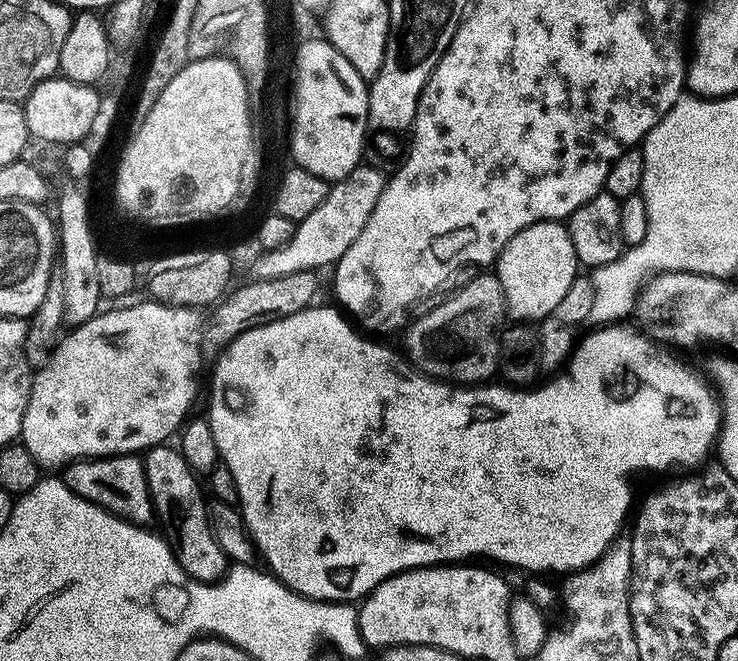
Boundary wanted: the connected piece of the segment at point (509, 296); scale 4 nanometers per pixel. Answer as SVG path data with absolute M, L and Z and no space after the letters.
M549 222L518 233L496 261L494 274L500 280L509 313L522 320L520 322L541 322L559 313L566 294L570 294L570 286L574 286L578 278L576 271L581 268L567 227L560 222Z

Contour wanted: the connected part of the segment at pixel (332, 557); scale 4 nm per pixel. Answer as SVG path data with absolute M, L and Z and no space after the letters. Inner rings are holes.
M311 306L311 307L309 307L309 308L307 308L307 309L305 309L305 311L304 311L304 312L300 312L300 313L296 313L296 314L294 314L294 315L293 315L293 316L292 316L292 317L286 317L286 318L285 318L285 319L284 319L284 320L278 320L278 319L276 319L276 320L275 320L275 321L273 321L273 322L272 322L272 323L271 323L271 324L264 324L264 325L262 325L262 326L261 326L261 327L260 327L260 328L254 328L254 329L250 329L250 330L249 330L249 331L248 331L248 332L246 332L246 333L242 333L242 334L241 334L241 336L240 336L240 337L239 337L239 338L237 338L237 340L235 340L235 341L233 341L233 343L232 343L232 344L230 344L230 345L229 345L229 346L228 346L228 347L227 347L227 348L226 348L226 351L225 351L225 352L224 352L224 353L223 353L223 355L225 355L225 356L224 356L224 357L222 357L222 358L221 358L221 360L220 360L220 361L218 361L218 362L217 362L217 364L216 364L216 377L214 377L214 378L213 378L213 380L212 380L212 409L210 409L210 410L209 410L209 412L206 412L206 419L207 419L207 420L209 420L209 422L210 422L210 423L212 423L212 429L213 429L213 430L214 430L214 442L218 442L218 450L219 450L219 451L220 451L220 458L221 458L221 461L223 461L223 463L224 463L224 464L225 464L225 465L227 465L227 466L228 466L228 468L229 468L229 472L230 472L230 474L232 474L232 475L233 475L233 481L234 481L234 482L235 482L235 484L236 484L236 495L237 495L237 497L238 497L238 511L239 511L239 513L240 513L240 515L241 515L241 516L242 516L242 517L243 517L243 520L244 520L244 526L245 526L245 529L246 529L246 531L247 531L247 533L248 533L248 535L249 535L249 536L251 536L251 537L252 537L252 542L253 542L253 544L255 544L255 545L256 545L256 551L257 551L257 553L259 553L259 555L260 555L260 556L261 556L261 557L262 557L262 560L265 560L265 562L266 562L266 563L268 563L268 565L266 565L266 568L267 568L267 571L268 571L268 572L269 572L269 573L271 573L271 575L273 575L273 576L275 576L275 577L276 577L276 579L277 579L277 580L279 580L279 581L280 581L280 583L282 583L282 584L284 584L284 585L286 585L286 587L287 587L287 588L288 588L288 589L289 589L289 590L291 590L291 591L292 591L292 592L297 592L297 593L298 593L298 595L300 595L300 596L305 596L305 598L307 598L307 600L319 600L319 601L321 601L321 602L360 602L360 601L363 601L363 600L364 600L364 599L365 599L365 598L366 598L366 597L368 597L368 595L370 595L370 593L372 593L372 592L373 592L373 591L374 591L374 589L376 589L376 588L377 588L377 587L378 587L378 586L382 586L382 582L386 582L386 581L387 581L387 580L389 580L389 579L390 579L390 578L394 578L394 577L395 577L395 576L397 576L397 575L398 575L398 574L402 574L402 573L403 573L403 572L412 572L412 571L413 571L413 570L415 570L415 569L416 569L416 568L439 568L439 567L441 567L441 566L460 566L460 565L463 565L463 564L464 564L464 563L465 563L465 562L472 562L472 561L475 561L475 560L472 560L472 559L474 559L474 558L475 558L475 556L485 556L485 558L486 558L486 559L488 559L488 560L497 560L497 562L498 562L498 563L500 563L500 564L509 564L509 566L510 566L510 567L512 567L512 568L521 568L521 570L522 570L522 571L524 571L524 572L536 572L536 573L532 573L532 574L548 574L548 573L544 573L544 572L564 572L564 573L563 573L563 574L571 574L571 573L574 573L574 572L582 572L582 571L584 571L584 569L586 569L586 568L590 568L590 567L592 567L592 565L593 565L593 564L596 564L596 563L598 563L598 561L599 561L599 560L600 560L600 559L601 559L601 558L603 558L603 557L604 557L604 556L605 556L605 554L606 554L606 553L608 553L608 550L609 550L609 548L611 548L611 547L612 547L612 545L613 545L613 544L615 544L615 543L616 543L616 541L617 541L617 540L619 540L619 539L621 539L621 536L622 536L622 533L623 533L623 532L620 532L620 531L622 531L622 530L623 530L623 528L624 528L624 523L626 523L626 522L627 522L627 520L628 520L628 515L630 515L630 516L629 516L629 520L630 520L630 517L631 517L631 516L632 516L632 515L633 515L633 512L634 512L634 504L633 504L633 508L632 508L632 484L631 484L631 482L630 482L630 481L628 481L628 479L630 479L630 478L631 478L631 476L636 476L636 475L638 475L638 474L639 474L639 472L668 472L668 471L670 471L670 470L671 470L671 468L692 468L692 469L688 469L688 470L696 470L696 469L699 469L699 468L700 468L700 467L701 467L701 465L703 465L703 464L704 464L704 463L705 463L705 461L704 461L704 462L703 462L703 460L704 460L704 459L706 459L706 458L707 458L707 456L708 456L708 451L710 451L710 450L711 450L711 448L712 448L712 451L713 451L713 448L714 448L714 445L715 445L715 444L716 444L716 443L717 443L717 440L718 440L718 437L719 437L719 434L720 434L720 429L721 429L721 427L722 427L722 408L721 408L721 405L720 405L720 404L719 404L719 403L718 403L718 400L717 400L717 397L716 397L716 396L715 396L715 395L714 395L714 392L713 392L713 389L712 389L712 388L711 388L711 387L710 387L710 384L709 384L709 381L708 381L708 380L707 380L707 379L705 379L705 380L706 380L706 381L704 381L704 380L703 380L703 378L702 378L702 377L700 377L700 376L699 376L699 374L698 374L698 373L696 373L696 372L695 372L695 370L694 370L694 369L692 369L692 368L687 368L687 366L686 366L686 365L684 365L684 364L683 364L683 362L682 362L682 361L680 361L680 360L675 360L675 358L674 358L674 357L672 357L672 356L668 356L668 357L666 357L666 358L665 358L665 360L664 360L664 376L644 376L644 377L640 377L640 376L636 376L636 375L638 375L638 374L639 374L639 372L640 372L640 364L639 364L639 362L638 362L638 361L636 361L636 332L635 332L635 330L634 330L634 329L632 329L632 328L624 328L624 327L628 327L628 326L604 326L604 327L601 327L601 328L600 328L600 329L599 329L599 330L596 330L596 331L600 331L600 332L596 332L596 333L594 333L594 334L593 334L593 336L592 336L592 337L590 337L590 338L589 338L589 340L588 340L588 341L586 341L586 342L585 342L585 344L584 344L584 345L582 345L582 343L581 343L581 344L580 344L580 345L579 345L579 348L578 348L578 353L579 353L579 352L580 352L580 357L578 357L578 358L577 358L577 360L576 360L576 361L574 361L574 362L573 362L573 364L572 364L572 365L570 365L570 366L569 366L569 368L568 368L568 373L566 373L566 374L565 374L565 376L560 376L560 377L558 377L558 378L557 378L557 380L552 380L552 381L550 381L550 382L549 382L549 384L548 384L548 385L546 385L546 386L545 386L545 388L536 388L536 389L534 389L534 390L533 390L533 392L515 392L515 390L514 390L514 389L512 389L512 388L503 388L503 386L502 386L502 385L500 385L500 384L496 384L496 383L497 383L497 382L489 382L489 383L487 383L487 384L485 384L485 385L483 385L483 386L453 386L453 385L452 385L452 384L451 384L451 383L448 383L448 382L445 382L445 381L443 381L443 380L441 380L441 379L439 379L439 378L433 378L433 377L431 377L431 376L429 376L429 375L427 375L427 374L425 374L425 373L423 373L423 372L421 372L421 371L419 371L419 370L417 370L417 369L416 369L416 368L415 368L415 367L413 367L413 365L412 365L412 364L411 364L411 363L409 363L409 361L408 361L408 360L407 360L407 359L405 359L405 357L404 357L404 356L403 356L403 355L401 355L401 356L402 356L402 357L400 357L400 356L399 356L399 354L398 354L398 353L396 353L396 352L391 352L391 350L390 350L390 349L388 349L388 348L387 348L387 346L386 346L386 345L384 345L384 344L375 344L375 342L374 342L374 341L372 341L372 340L367 340L367 338L366 338L366 337L368 337L368 336L367 336L367 335L365 335L365 333L364 333L364 332L363 332L363 331L360 331L360 332L361 332L361 333L360 333L360 332L355 332L355 330L354 330L354 329L352 329L352 324L353 324L353 321L352 321L352 320L351 320L351 319L349 319L349 317L348 317L348 316L347 316L347 315L345 315L345 313L344 313L344 312L343 312L343 311L340 311L340 312L335 312L335 310L334 310L334 309L332 309L332 308L318 308L318 306Z

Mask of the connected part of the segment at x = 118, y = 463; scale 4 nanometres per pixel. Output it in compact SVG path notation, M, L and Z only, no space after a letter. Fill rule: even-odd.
M139 455L105 456L91 460L78 460L63 473L62 479L64 485L71 492L78 494L86 502L97 504L99 508L111 512L113 516L119 516L121 520L127 520L129 524L148 526L151 525L151 520L152 522L154 520L151 490L148 489L145 472L145 461Z

